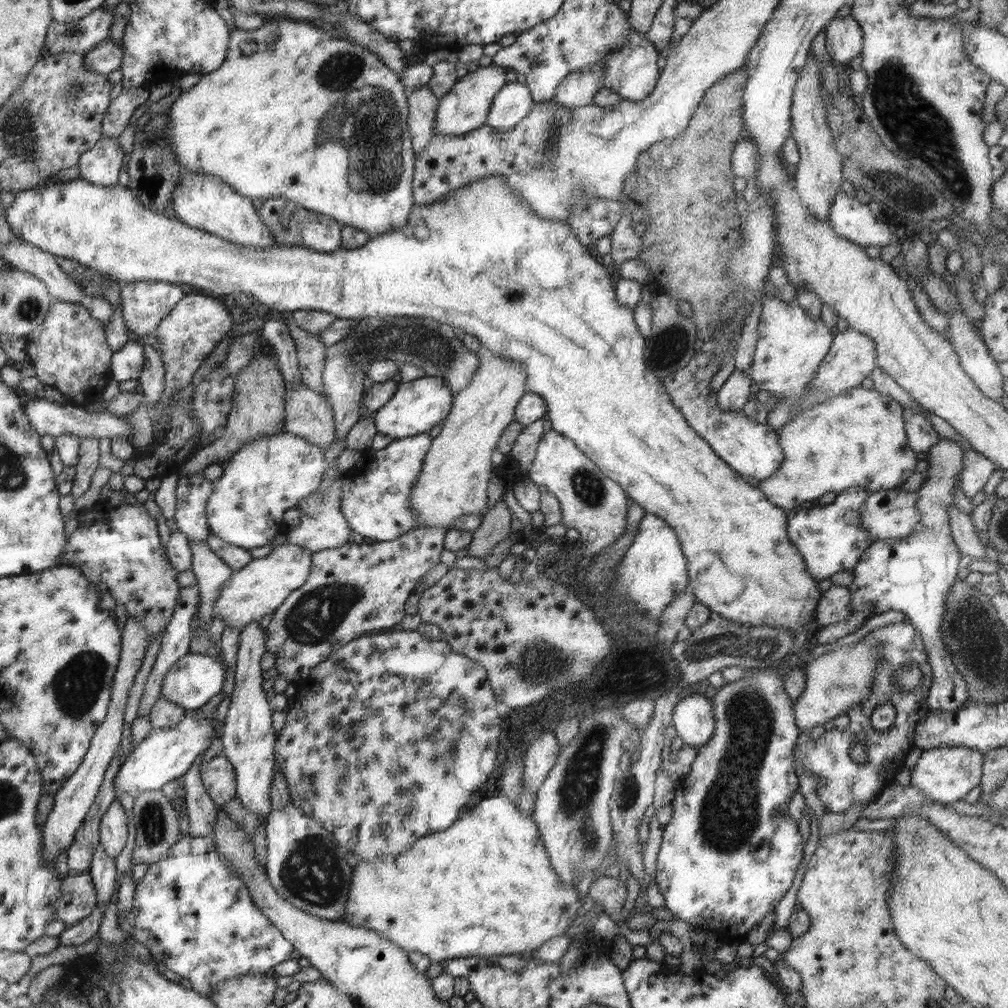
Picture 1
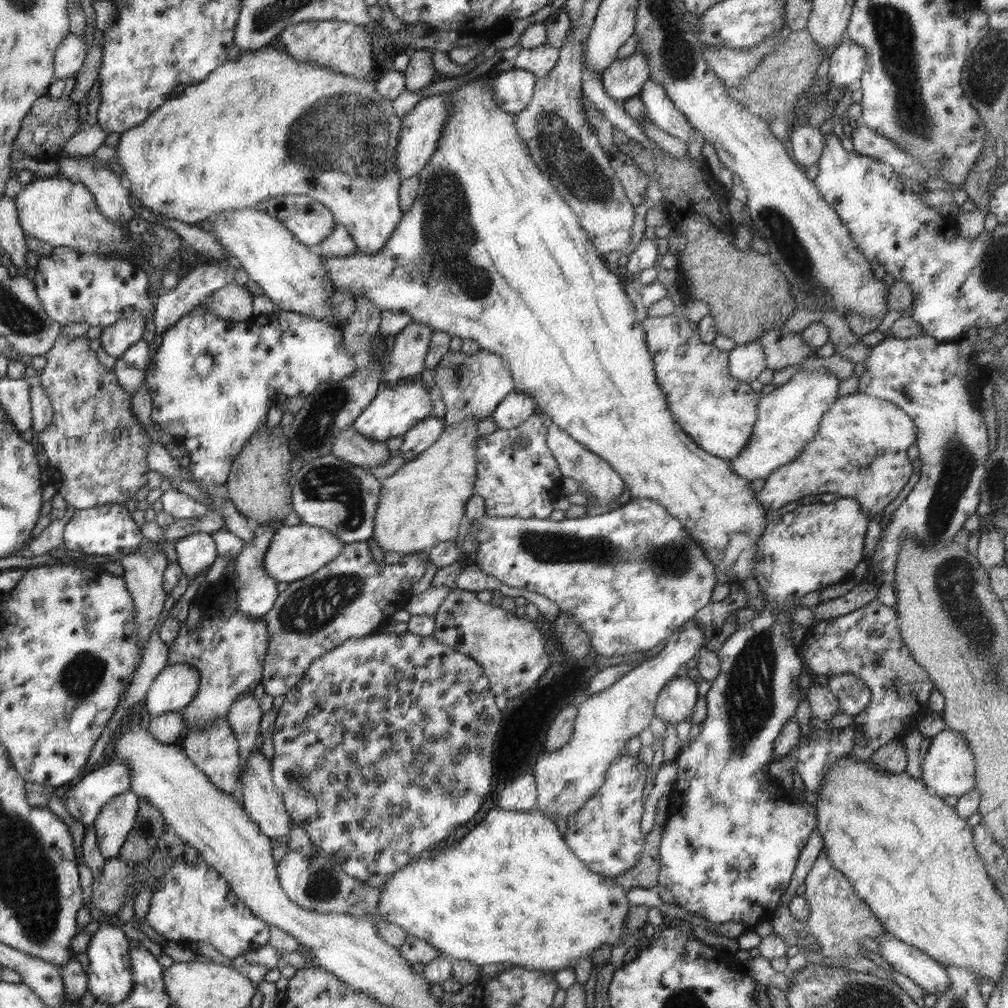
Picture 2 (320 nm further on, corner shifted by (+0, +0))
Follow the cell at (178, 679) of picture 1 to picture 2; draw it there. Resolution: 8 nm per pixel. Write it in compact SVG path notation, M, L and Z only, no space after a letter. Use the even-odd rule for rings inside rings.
M167 664L145 696L150 717L185 709L196 696L199 678L198 669L189 664Z

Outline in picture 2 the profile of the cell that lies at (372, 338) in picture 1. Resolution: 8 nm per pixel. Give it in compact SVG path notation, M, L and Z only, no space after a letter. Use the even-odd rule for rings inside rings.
M480 349L474 354L448 351L434 368L434 382L445 402L445 426L452 426L468 418L490 417L505 396L515 391L508 364L498 355Z

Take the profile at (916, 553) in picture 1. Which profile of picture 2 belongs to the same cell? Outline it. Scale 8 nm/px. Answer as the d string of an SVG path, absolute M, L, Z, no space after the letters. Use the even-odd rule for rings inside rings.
M886 335L879 344L870 349L868 358L863 362L866 372L859 378L857 392L870 394L886 402L895 404L904 410L914 421L917 430L916 446L918 446L921 476L915 487L906 496L903 503L891 515L886 531L882 532L877 542L873 564L878 562L882 568L883 583L892 586L895 581L895 566L899 544L904 539L914 539L923 547L941 549L953 541L958 530L974 514L981 514L981 482L990 458L990 436L988 426L981 414L981 388L989 382L994 369L976 362L971 354L968 359L960 357L960 343L941 342L934 337L921 335L901 339Z

